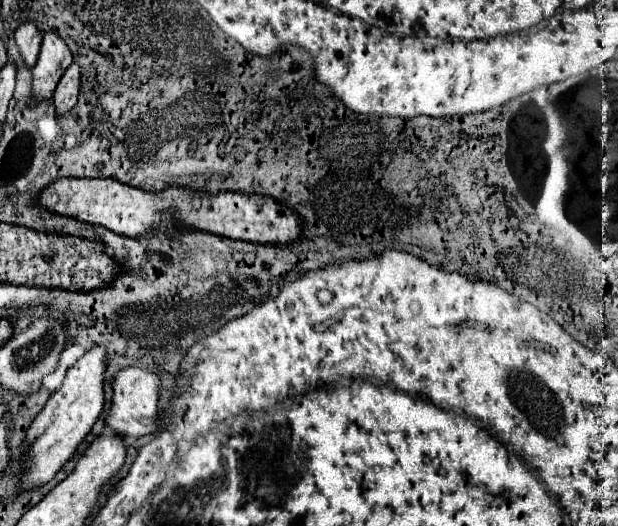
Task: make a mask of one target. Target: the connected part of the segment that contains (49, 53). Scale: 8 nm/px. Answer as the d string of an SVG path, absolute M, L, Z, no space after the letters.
M49 31L43 37L39 59L33 67L33 97L37 101L49 101L55 93L55 87L67 67L73 63L71 51L59 39L57 33Z

